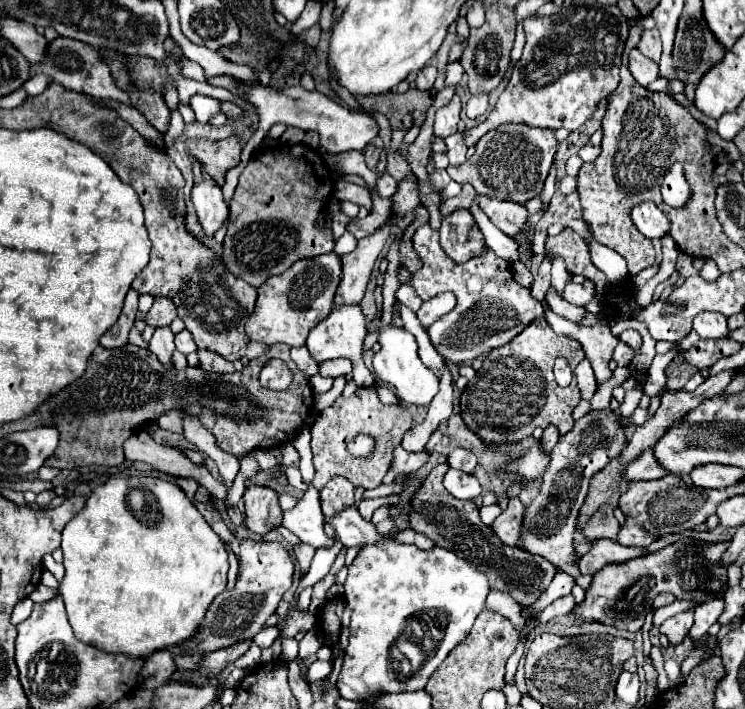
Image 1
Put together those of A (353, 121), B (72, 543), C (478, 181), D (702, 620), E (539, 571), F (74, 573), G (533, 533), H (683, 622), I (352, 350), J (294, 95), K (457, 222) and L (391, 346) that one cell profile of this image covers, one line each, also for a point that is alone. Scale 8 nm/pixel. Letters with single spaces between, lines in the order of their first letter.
A J
B F
C
D
E
G
H
I
K
L

